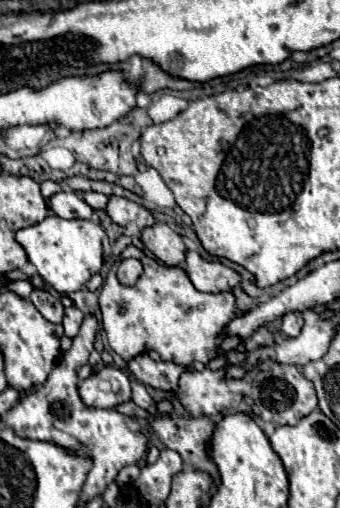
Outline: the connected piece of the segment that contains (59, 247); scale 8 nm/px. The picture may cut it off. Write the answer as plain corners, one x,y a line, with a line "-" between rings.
48,216
40,224
18,230
16,242
26,250
28,260
36,266
44,282
60,294
70,294
80,290
92,274
100,272
104,236
104,228
92,220
64,220
60,216

